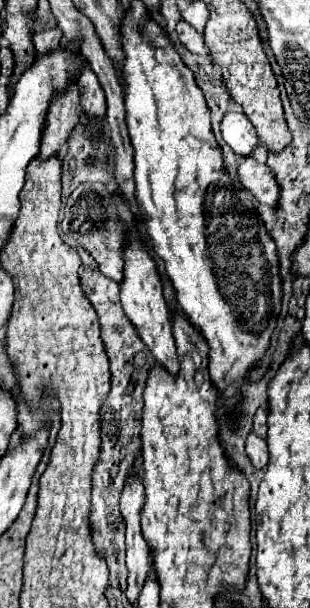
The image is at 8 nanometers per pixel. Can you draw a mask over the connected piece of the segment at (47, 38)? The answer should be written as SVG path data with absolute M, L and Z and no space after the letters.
M59 26L39 30L39 32L33 34L33 46L35 46L35 52L37 52L37 54L49 52L51 48L55 48L55 44L59 44L59 40L61 40L61 28L59 28Z

